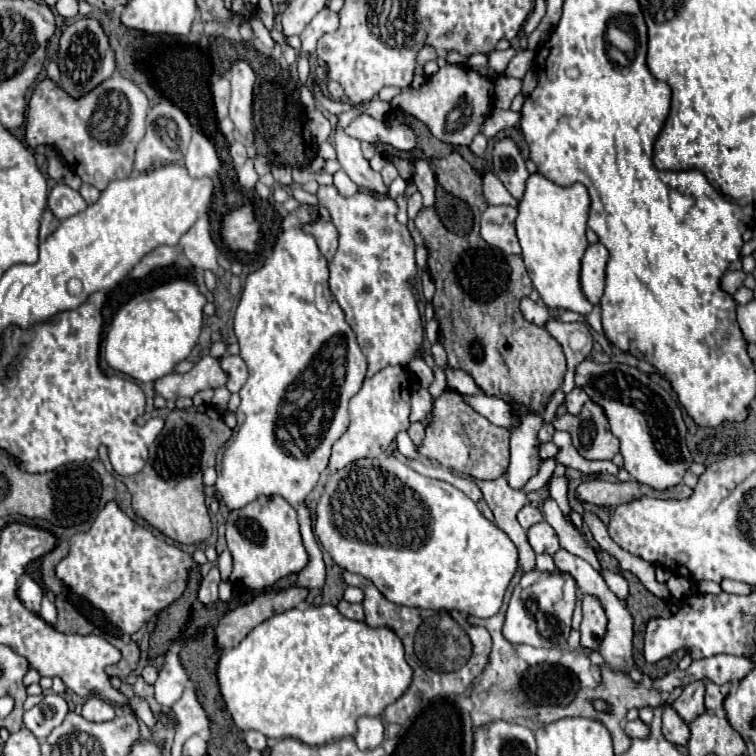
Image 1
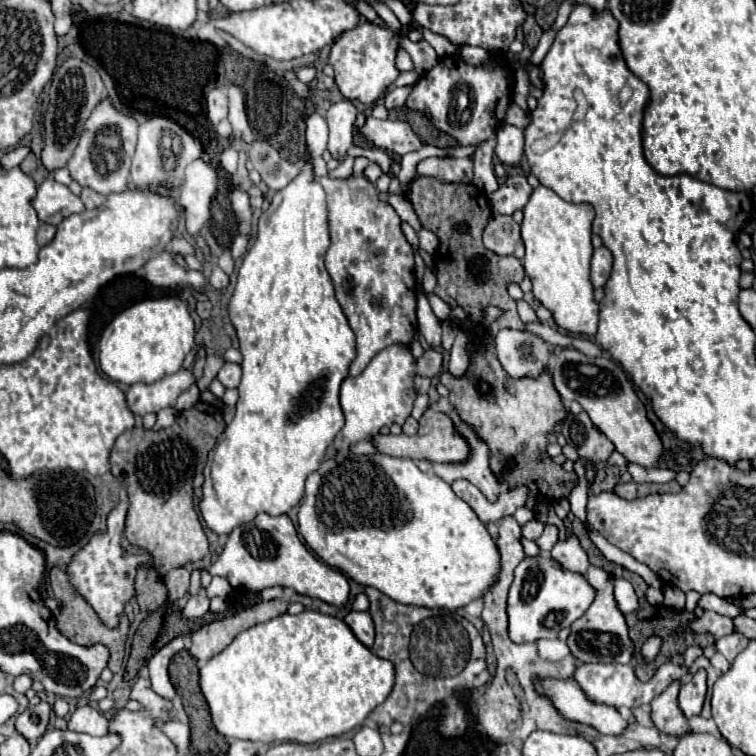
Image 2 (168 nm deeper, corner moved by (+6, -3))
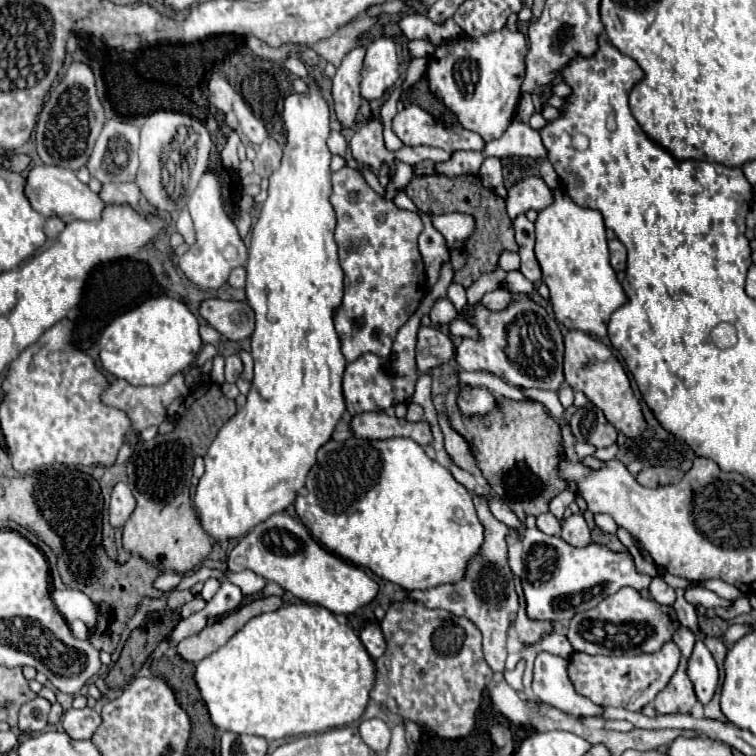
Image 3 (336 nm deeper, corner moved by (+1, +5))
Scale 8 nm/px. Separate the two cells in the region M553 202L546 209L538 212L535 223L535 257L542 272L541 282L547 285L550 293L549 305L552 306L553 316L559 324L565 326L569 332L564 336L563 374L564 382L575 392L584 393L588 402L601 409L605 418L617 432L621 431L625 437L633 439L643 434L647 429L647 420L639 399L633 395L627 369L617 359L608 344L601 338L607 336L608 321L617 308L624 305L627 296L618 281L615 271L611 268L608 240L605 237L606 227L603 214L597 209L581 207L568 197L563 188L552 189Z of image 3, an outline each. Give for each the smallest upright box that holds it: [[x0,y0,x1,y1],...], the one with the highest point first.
[[535,188,627,339],[563,330,647,439]]

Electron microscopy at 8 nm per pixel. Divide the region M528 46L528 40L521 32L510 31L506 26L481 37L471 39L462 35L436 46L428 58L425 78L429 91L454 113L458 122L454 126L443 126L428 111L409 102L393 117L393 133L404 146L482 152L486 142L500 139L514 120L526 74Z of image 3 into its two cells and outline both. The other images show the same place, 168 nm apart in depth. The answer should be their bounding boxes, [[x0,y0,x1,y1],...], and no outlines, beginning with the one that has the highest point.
[[425,26,528,142],[392,103,486,152]]

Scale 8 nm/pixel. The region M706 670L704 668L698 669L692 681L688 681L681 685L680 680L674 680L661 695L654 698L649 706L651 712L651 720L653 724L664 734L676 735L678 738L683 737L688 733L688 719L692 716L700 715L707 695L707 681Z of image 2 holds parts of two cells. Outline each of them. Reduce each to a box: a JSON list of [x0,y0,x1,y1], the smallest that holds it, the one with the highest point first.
[[678,668,707,717],[649,680,689,738]]

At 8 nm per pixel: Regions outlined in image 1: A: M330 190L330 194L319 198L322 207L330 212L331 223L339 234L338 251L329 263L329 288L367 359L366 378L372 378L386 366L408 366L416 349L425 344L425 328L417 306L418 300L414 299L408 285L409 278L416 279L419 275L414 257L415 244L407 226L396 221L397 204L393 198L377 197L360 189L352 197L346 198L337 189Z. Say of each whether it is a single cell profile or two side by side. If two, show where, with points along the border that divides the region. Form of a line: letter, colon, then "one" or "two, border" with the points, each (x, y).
A: one

